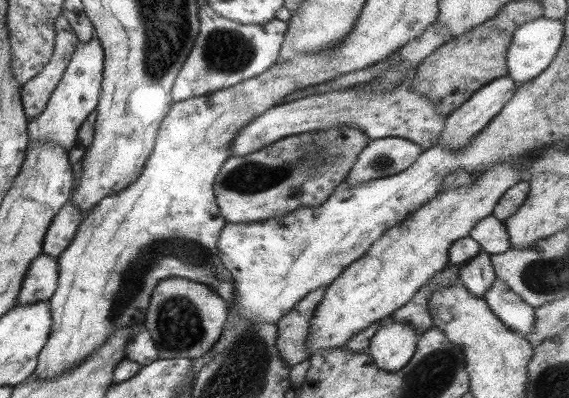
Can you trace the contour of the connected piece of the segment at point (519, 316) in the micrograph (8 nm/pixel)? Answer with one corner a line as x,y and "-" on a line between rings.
495,278
485,290
482,297
488,308
510,330
516,331
525,337
534,324
534,308
529,307
516,293
513,293
503,283
502,279

